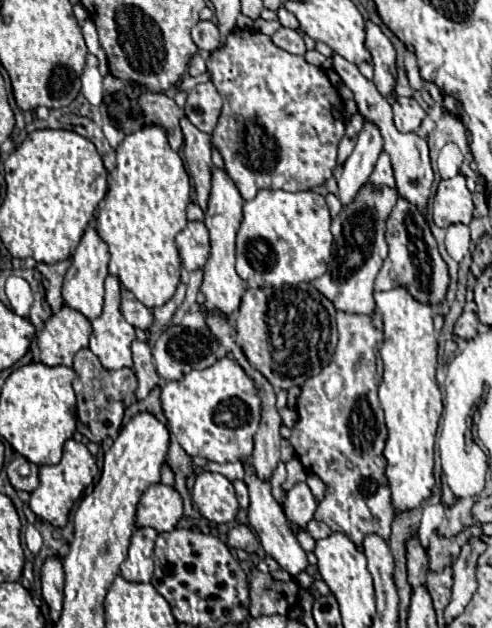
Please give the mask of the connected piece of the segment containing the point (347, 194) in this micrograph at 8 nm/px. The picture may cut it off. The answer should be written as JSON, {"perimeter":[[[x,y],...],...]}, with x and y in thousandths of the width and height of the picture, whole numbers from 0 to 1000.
{"perimeter":[[[742,191],[738,207],[730,210],[730,223],[713,248],[701,255],[689,283],[689,315],[697,328],[705,328],[722,315],[730,299],[746,293],[774,242],[778,242],[778,220],[770,213],[770,204]]]}

